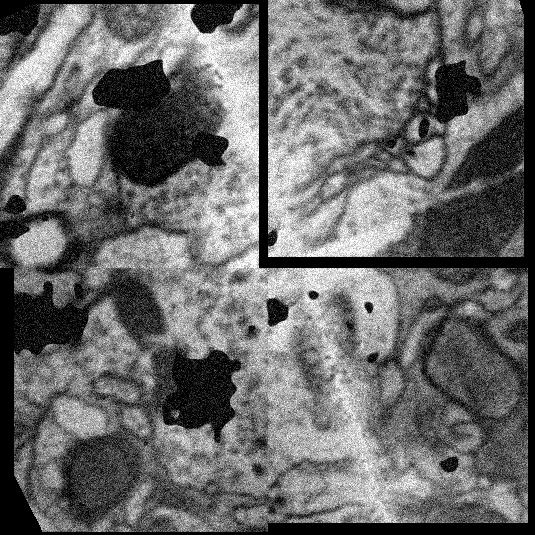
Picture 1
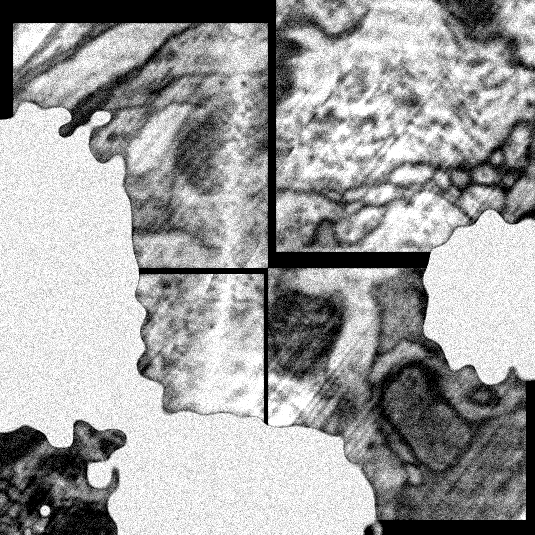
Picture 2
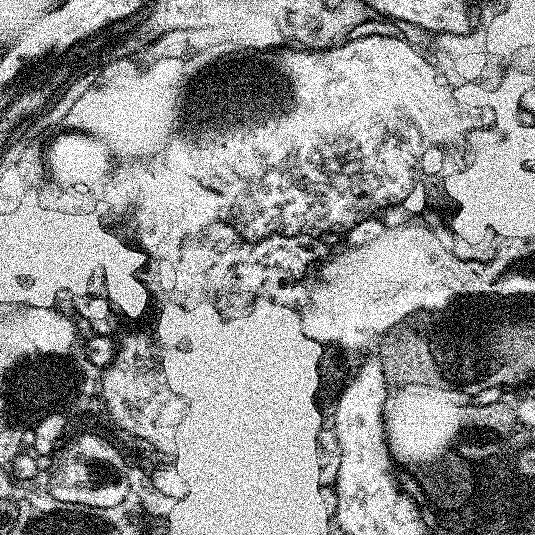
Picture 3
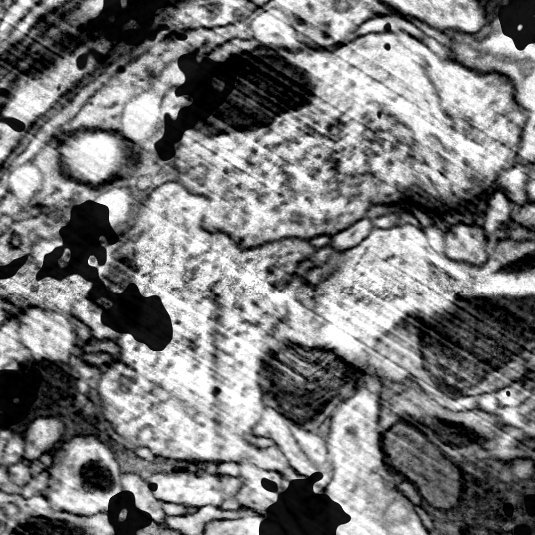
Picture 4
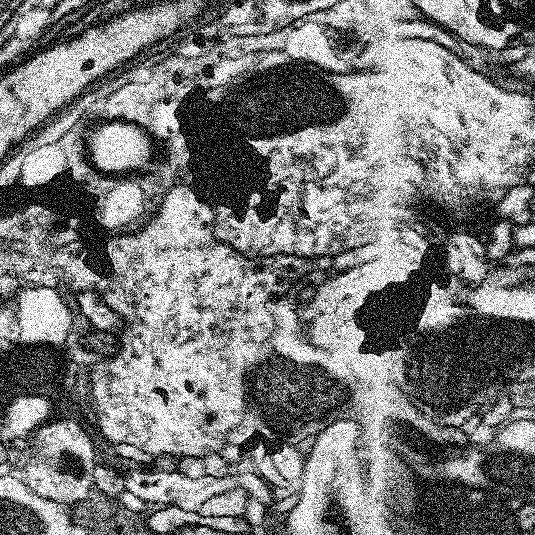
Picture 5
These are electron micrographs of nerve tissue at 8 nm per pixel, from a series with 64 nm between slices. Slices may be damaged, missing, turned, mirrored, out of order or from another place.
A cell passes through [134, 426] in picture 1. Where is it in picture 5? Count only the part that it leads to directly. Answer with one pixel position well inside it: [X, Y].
[99, 341]

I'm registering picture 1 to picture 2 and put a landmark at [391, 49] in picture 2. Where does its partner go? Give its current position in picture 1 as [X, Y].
[286, 47]

